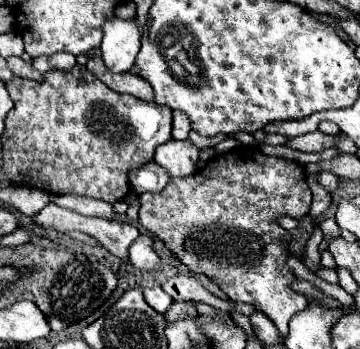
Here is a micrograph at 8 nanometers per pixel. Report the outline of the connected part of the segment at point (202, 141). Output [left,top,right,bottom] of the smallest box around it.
[190,132,228,148]

